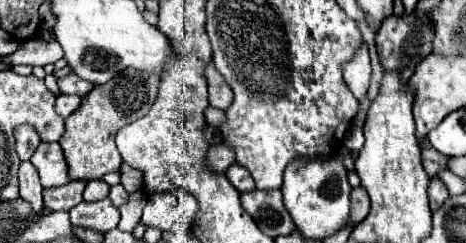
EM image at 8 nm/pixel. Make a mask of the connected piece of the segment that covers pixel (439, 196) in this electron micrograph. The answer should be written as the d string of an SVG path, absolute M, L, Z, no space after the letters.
M433 176L431 182L429 182L429 204L431 204L431 210L437 210L441 206L441 202L445 202L445 198L449 198L449 192L445 188L445 184Z

